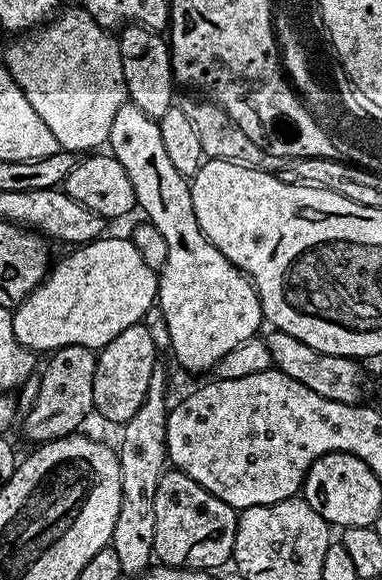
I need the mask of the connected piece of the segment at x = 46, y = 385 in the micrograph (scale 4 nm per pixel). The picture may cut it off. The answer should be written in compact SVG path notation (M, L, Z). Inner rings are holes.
M64 346L49 357L50 369L38 384L38 397L22 424L22 432L33 442L58 440L61 436L77 433L84 418L94 411L92 378L96 378L95 349L84 346Z

